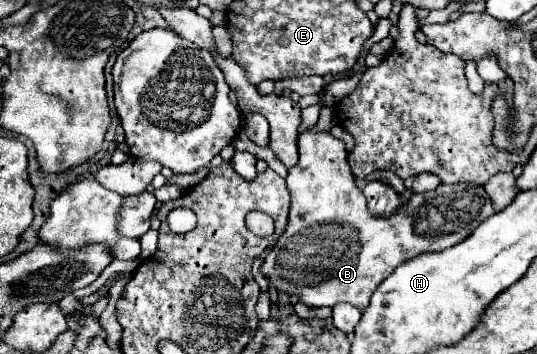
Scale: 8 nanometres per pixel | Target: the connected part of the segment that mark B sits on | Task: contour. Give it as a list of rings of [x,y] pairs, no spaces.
[[[303,131],[299,135],[299,163],[289,169],[287,189],[291,195],[291,211],[289,225],[285,233],[279,237],[275,247],[263,259],[261,275],[269,279],[271,285],[277,287],[279,293],[297,295],[301,303],[307,307],[333,307],[337,303],[349,303],[357,309],[365,309],[369,305],[371,293],[377,289],[381,281],[385,281],[395,267],[401,263],[427,253],[427,251],[443,251],[461,243],[465,237],[473,233],[477,225],[481,225],[487,217],[491,217],[493,205],[479,185],[439,185],[429,193],[413,193],[411,199],[395,213],[395,217],[373,217],[367,211],[367,203],[362,190],[355,183],[355,177],[347,163],[345,143],[341,139],[331,137],[329,133],[313,133]]]

